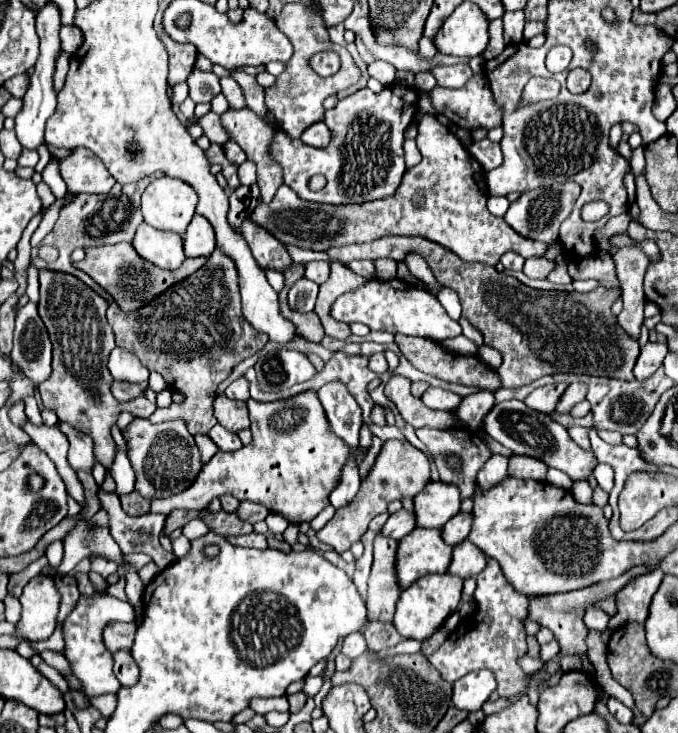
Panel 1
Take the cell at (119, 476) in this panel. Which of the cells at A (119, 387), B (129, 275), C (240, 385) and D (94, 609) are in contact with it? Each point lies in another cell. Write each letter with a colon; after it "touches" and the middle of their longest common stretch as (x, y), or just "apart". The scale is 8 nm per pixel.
A: apart
B: apart
C: apart
D: apart

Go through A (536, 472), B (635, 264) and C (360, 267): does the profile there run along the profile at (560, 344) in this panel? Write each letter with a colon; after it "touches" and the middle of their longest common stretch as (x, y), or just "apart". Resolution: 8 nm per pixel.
A: apart
B: touches (624, 329)
C: touches (359, 259)

